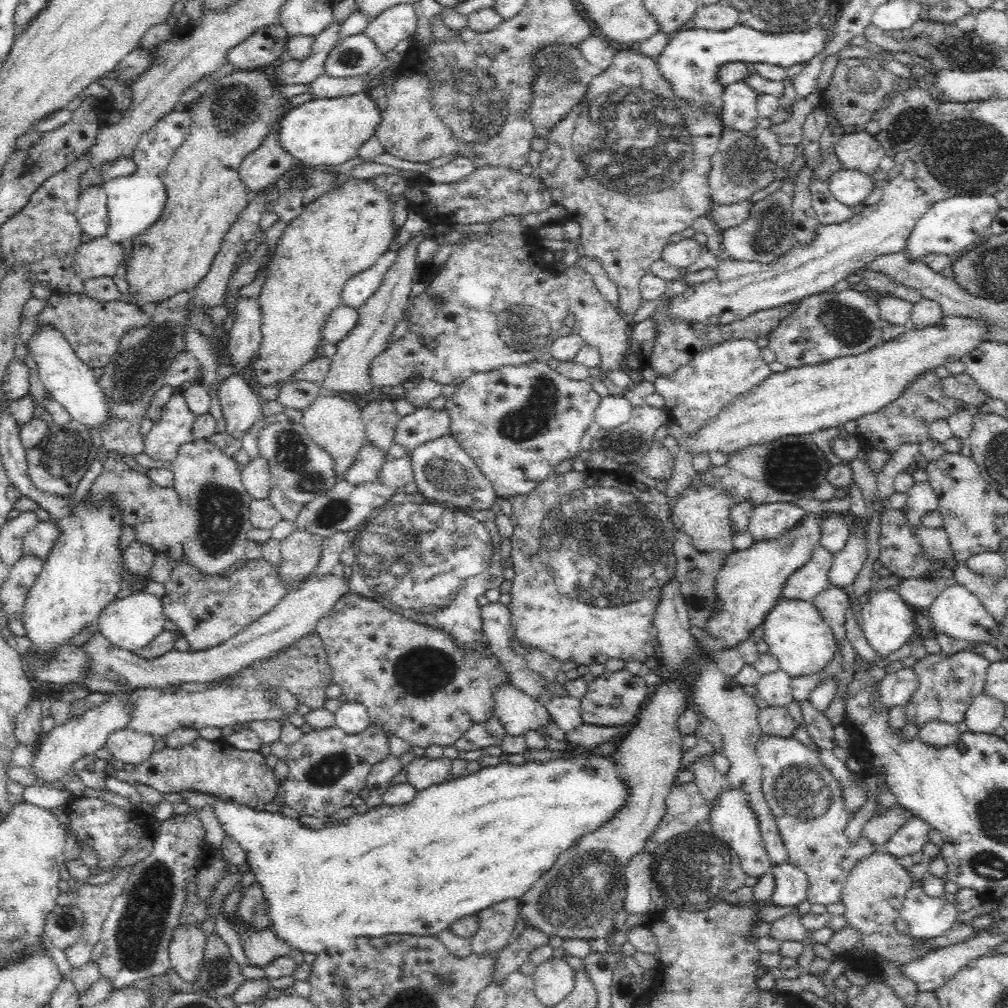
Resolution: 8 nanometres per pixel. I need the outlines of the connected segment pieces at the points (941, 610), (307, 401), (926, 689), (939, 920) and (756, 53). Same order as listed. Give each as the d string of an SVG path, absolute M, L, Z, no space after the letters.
M955 584L946 588L928 608L932 629L934 632L942 633L956 640L966 640L973 644L990 644L995 645L1000 637L1000 628L1002 623L996 623L994 617L988 615L978 597L971 594L966 588Z
M296 380L282 386L277 394L276 400L282 404L284 408L304 410L321 394L323 394L321 383Z
M961 651L954 655L927 654L922 660L916 661L913 670L918 675L918 688L910 696L908 704L904 704L907 723L922 728L932 720L940 720L953 726L964 722L973 697L980 696L984 690L990 666L991 663L986 658L971 651Z
M910 887L899 911L908 924L909 934L916 939L943 935L956 921L956 907L942 897L924 893L923 887Z
M736 24L725 31L691 28L670 35L668 44L655 60L660 74L670 83L677 98L688 101L692 109L702 109L706 115L721 118L725 88L716 79L718 68L729 62L768 63L789 68L804 64L826 48L828 31L819 25L798 32L772 34L760 32L748 25Z

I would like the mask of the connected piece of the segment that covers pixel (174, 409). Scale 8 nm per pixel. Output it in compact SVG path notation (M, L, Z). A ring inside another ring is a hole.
M180 391L174 393L164 405L161 417L143 436L144 453L154 460L171 463L182 444L195 441L192 425L196 417L188 408Z

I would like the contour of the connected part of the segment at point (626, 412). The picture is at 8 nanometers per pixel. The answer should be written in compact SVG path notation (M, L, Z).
M608 395L600 399L594 421L602 429L611 429L624 424L631 415L632 405L624 395Z

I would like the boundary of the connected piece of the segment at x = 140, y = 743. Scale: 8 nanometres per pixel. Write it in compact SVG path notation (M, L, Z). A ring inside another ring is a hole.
M128 728L118 730L108 737L107 751L114 759L126 764L139 765L148 760L153 751L155 737Z

